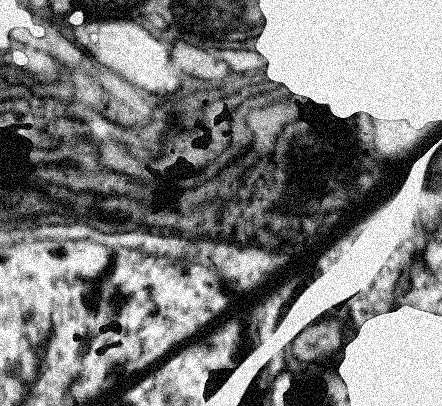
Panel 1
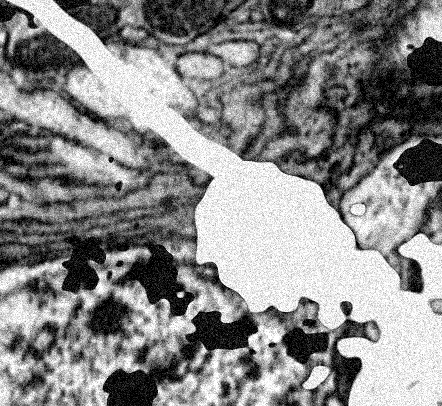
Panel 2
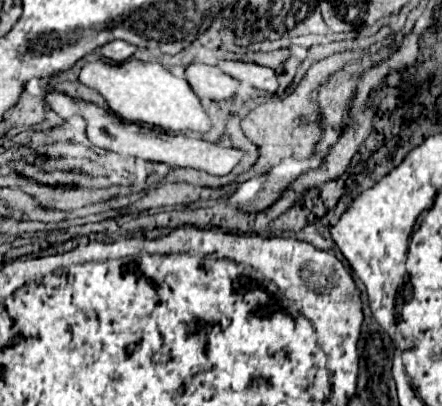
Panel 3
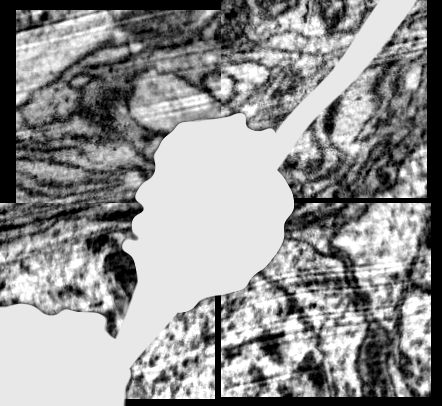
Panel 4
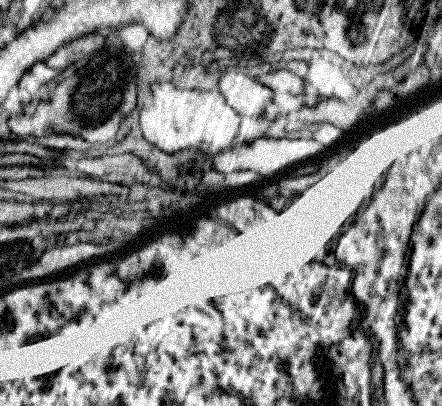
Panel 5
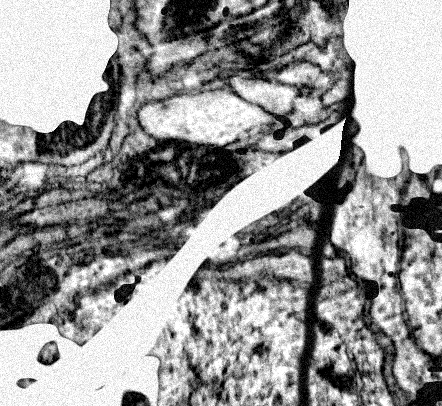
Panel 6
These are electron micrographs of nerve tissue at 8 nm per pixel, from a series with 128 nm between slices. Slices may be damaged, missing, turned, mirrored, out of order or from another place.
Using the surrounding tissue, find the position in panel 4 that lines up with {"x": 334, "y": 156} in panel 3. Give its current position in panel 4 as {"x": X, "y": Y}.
{"x": 328, "y": 158}

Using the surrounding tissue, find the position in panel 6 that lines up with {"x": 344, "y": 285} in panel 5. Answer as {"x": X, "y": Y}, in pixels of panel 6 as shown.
{"x": 343, "y": 268}

